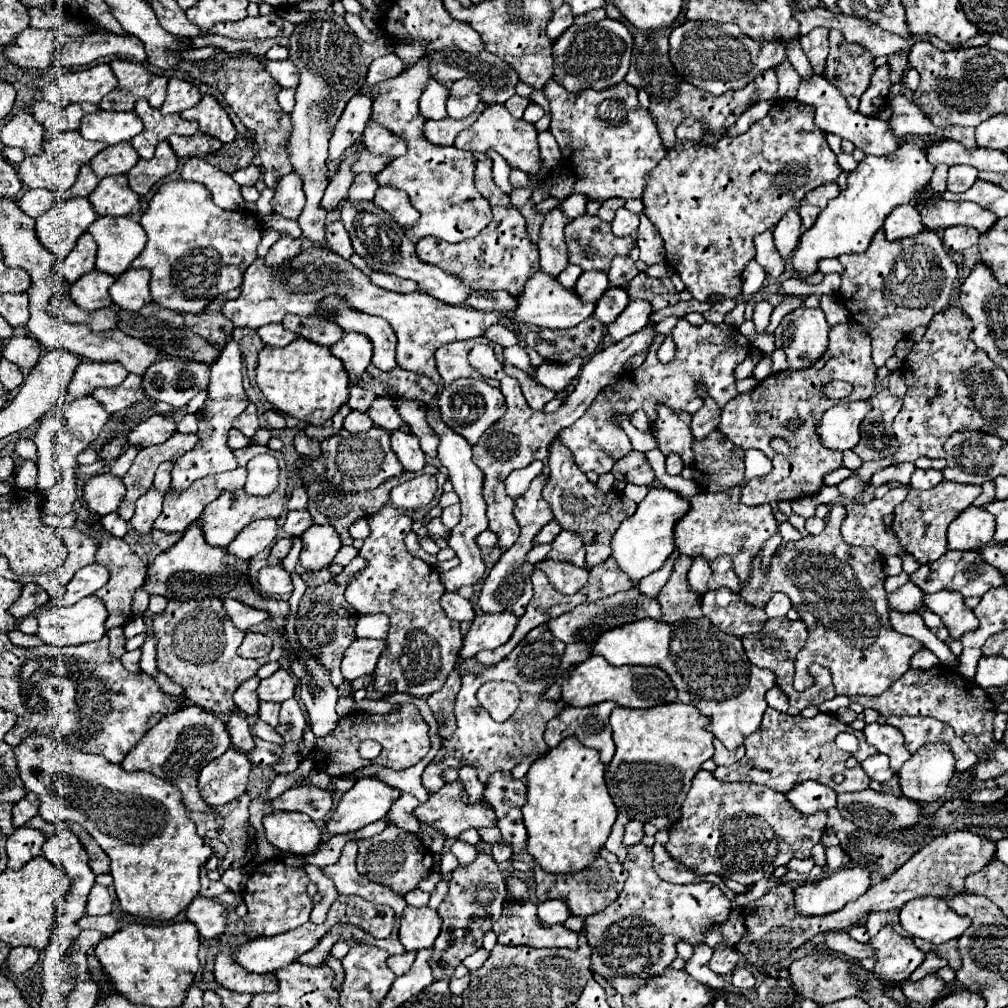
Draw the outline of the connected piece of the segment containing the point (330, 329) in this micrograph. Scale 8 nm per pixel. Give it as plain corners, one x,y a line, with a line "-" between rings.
286,315
282,325
288,331
298,333
300,337
324,347
332,347
332,343
338,343
344,333
336,323
320,315

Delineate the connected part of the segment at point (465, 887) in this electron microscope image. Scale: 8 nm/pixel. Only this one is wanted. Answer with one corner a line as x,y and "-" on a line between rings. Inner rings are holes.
484,849
478,851
476,859
468,865
458,865
450,875
450,889
438,907
438,915
442,919
442,931
434,943
434,955
430,959
430,967
434,971
434,979
450,979
454,969
474,951
482,947
482,937
492,931
492,925
502,915
502,901
506,897
506,881
492,855

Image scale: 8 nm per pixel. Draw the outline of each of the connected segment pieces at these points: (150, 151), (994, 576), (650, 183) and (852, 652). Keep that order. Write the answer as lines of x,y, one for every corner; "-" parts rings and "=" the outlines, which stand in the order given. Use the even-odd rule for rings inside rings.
138,99
134,113
142,119
144,123
144,131
136,137
132,137
132,147
136,149
136,153
142,159
150,159
154,155
154,149
160,141
168,139
172,133
178,135
194,135
198,131
198,123
196,121
184,121
178,113
170,113
170,115
162,115
158,109
150,107
146,99
=
946,551
944,559
938,559
936,563
926,563
920,571
910,575
910,581
916,583
924,593
950,589
960,591
964,597
982,597
988,589
1004,585
1004,579
1004,573
990,563
984,563
978,551
=
796,99
792,101
776,101
770,109
770,115
766,115
764,119
756,121
754,125
750,125
750,129
742,135
736,135
736,137
722,137
718,143
714,145
704,145
702,141
678,141
666,155
664,159
648,173
648,179
646,179
646,189
644,189
644,195
642,195
642,203
644,203
644,215
652,221
652,225
658,229
658,233
662,235
664,239
664,249
666,249
666,263
674,269
674,273
684,281
686,289
694,295
694,299
698,301
706,301
708,297
712,295
722,295
722,297
738,297
740,295
740,287
742,287
742,271
746,267
746,263
750,259
754,259
754,235
766,231
766,229
772,229
780,217
784,215
784,201
790,201
790,207
798,207
800,201
804,199
804,195
824,183
832,183
832,181
838,181
838,177
842,175
842,167
838,165
836,161
836,155
834,151
828,147
826,143
826,133
820,131
818,127
814,127
814,111
812,107
804,105
804,103
798,103
=
834,503
826,529
820,535
808,535
788,545
780,545
770,559
770,569
764,567
762,555
758,553
752,559
752,571
750,571
748,583
740,589
740,597
746,603
764,609
770,597
780,591
790,597
792,609
800,613
800,619
808,627
808,643
796,656
794,688
797,691
802,691
804,687
806,669
811,663
818,663
830,669
836,695
880,695
910,669
912,655
920,651
924,645
892,629
888,621
888,601
886,601
884,589
886,579
884,567
882,567
884,557
872,547
852,547
844,543
840,535
844,515
846,515
844,505

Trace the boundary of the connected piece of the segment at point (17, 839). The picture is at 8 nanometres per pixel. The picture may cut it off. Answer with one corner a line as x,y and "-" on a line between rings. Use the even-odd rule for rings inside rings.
22,827
16,829
6,843
6,853
8,853
8,869
18,871
20,867
24,867
30,859
38,857
42,851
42,843
46,841
46,837
30,827

